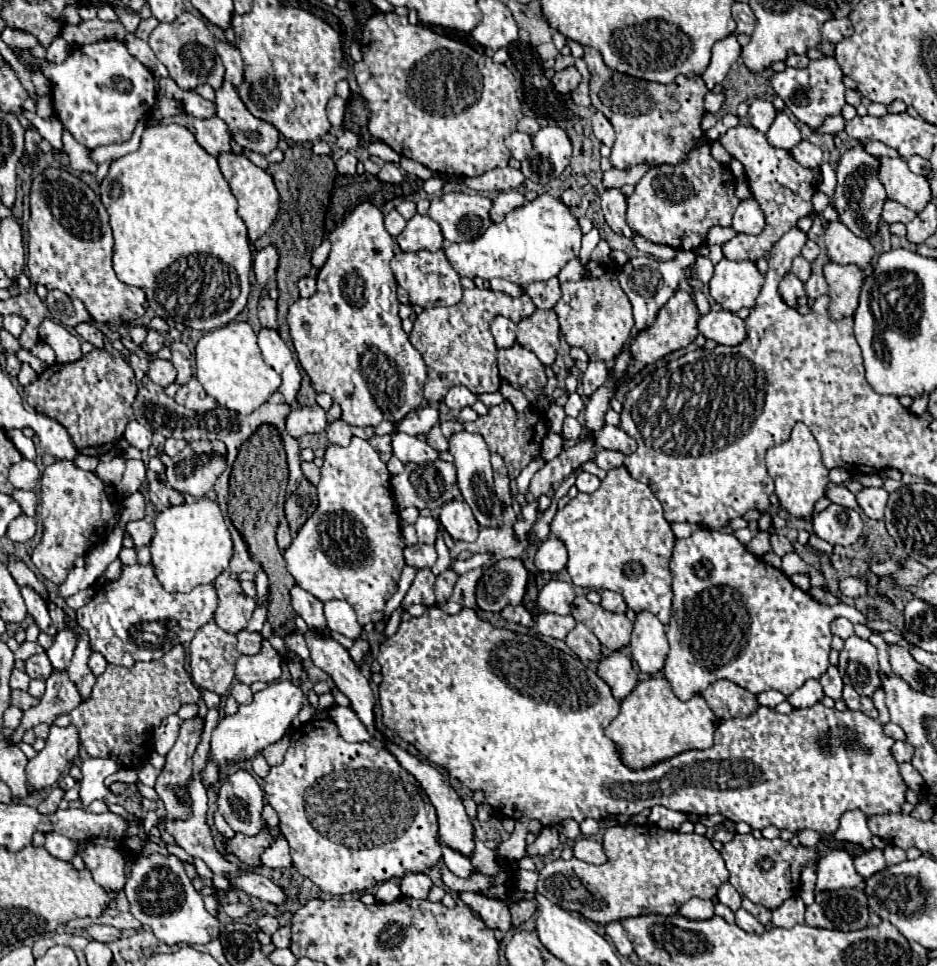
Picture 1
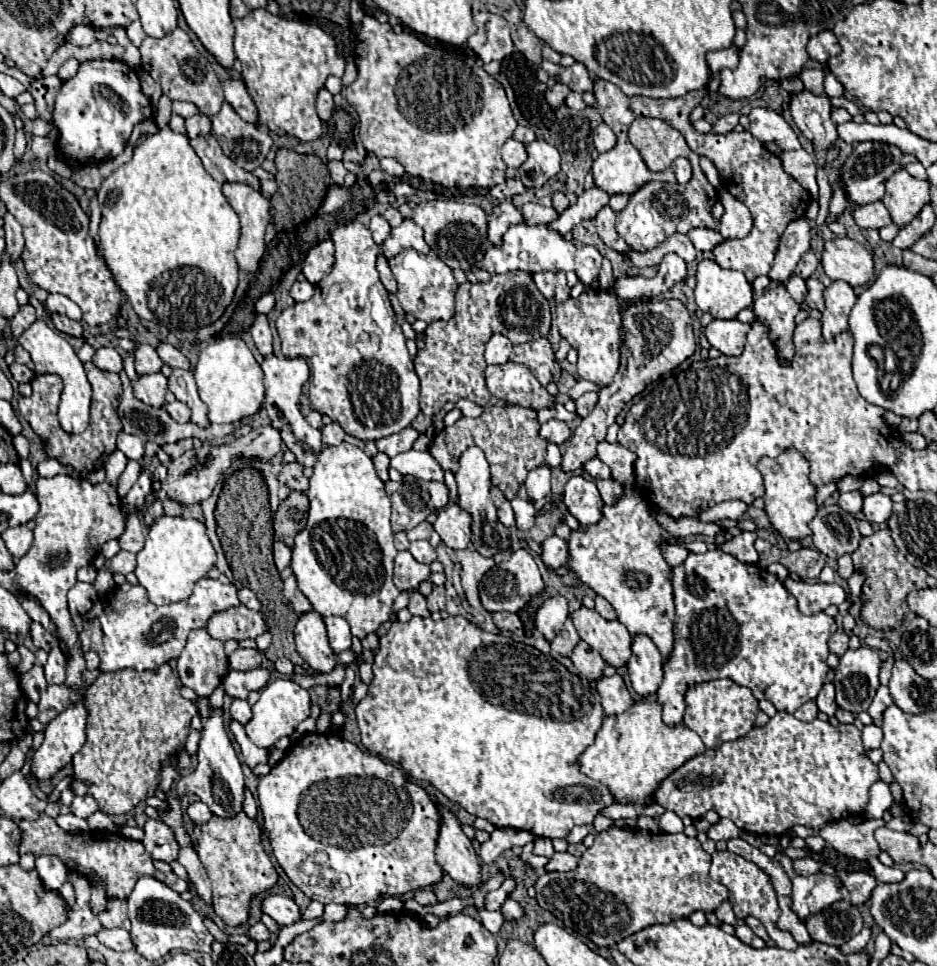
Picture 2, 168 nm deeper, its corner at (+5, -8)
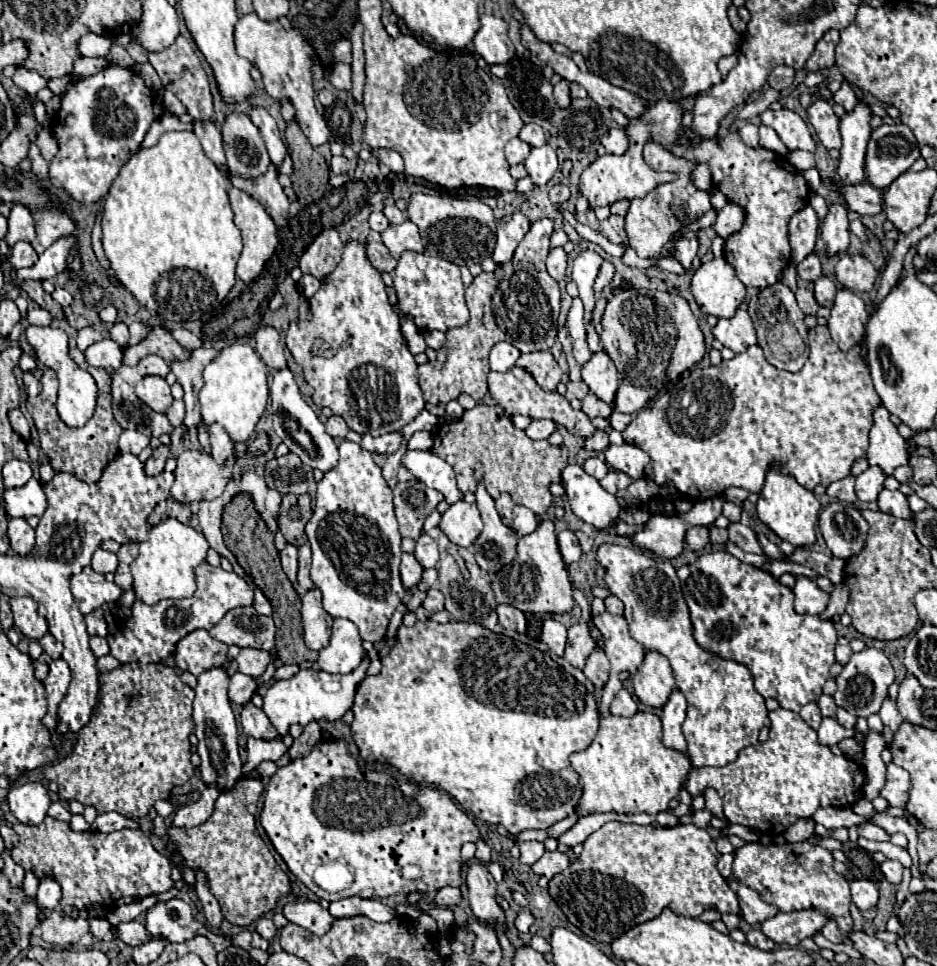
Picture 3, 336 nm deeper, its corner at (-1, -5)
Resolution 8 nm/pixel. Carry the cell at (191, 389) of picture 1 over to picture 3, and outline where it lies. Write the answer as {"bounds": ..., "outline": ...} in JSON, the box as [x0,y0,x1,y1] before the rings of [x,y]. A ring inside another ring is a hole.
{"bounds":[166,401,184,427],"outline":[[[174,401],[174,403],[168,407],[166,417],[168,417],[168,421],[170,421],[174,427],[180,427],[182,421],[184,421],[184,403],[182,403],[182,401]]]}

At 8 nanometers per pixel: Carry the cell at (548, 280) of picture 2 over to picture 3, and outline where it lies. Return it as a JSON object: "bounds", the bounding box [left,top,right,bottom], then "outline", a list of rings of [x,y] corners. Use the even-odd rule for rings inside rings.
{"bounds":[546,247,568,281],"outline":[[[562,247],[550,249],[550,255],[546,259],[546,267],[548,267],[548,273],[552,279],[556,279],[556,281],[564,279],[566,267],[568,267],[568,253]]]}

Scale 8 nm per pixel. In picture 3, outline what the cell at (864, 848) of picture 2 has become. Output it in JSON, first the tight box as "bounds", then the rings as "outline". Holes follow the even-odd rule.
{"bounds":[784,819,814,841],"outline":[[[798,819],[794,825],[790,825],[784,833],[786,841],[806,841],[814,833],[814,819]]]}

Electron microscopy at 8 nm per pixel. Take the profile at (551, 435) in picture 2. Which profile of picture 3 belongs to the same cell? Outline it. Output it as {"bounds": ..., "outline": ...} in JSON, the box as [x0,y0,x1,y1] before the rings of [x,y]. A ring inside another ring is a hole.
{"bounds":[524,419,556,439],"outline":[[[534,419],[524,431],[530,439],[548,439],[550,433],[556,431],[556,423],[552,423],[550,419]]]}

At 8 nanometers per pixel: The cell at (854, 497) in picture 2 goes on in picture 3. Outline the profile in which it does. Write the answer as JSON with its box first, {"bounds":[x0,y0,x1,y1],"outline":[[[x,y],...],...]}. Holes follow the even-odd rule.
{"bounds":[856,467,888,501],"outline":[[[868,467],[856,477],[856,497],[860,501],[876,501],[878,493],[884,489],[884,479],[888,475],[880,467]]]}

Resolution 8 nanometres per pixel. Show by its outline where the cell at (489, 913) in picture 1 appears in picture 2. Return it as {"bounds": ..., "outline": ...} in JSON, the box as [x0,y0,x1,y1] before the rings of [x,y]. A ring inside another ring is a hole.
{"bounds":[502,898,524,920],"outline":[[[508,898],[504,904],[502,904],[502,914],[504,914],[504,920],[520,920],[524,916],[524,908],[520,902]]]}

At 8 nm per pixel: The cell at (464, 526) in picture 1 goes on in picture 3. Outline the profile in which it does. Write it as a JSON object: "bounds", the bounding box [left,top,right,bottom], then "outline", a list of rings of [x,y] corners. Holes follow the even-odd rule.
{"bounds":[440,499,482,547],"outline":[[[464,499],[452,503],[448,511],[442,515],[440,529],[452,543],[460,547],[470,547],[482,531],[482,519],[478,507],[466,503]]]}

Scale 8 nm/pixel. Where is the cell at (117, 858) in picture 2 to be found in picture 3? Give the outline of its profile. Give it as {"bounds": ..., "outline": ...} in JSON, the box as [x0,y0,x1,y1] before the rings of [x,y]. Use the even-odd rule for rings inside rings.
{"bounds":[12,817,174,917],"outline":[[[46,817],[36,827],[18,823],[12,829],[20,837],[20,843],[12,849],[12,859],[26,871],[32,869],[38,879],[44,879],[46,875],[60,883],[60,907],[64,917],[68,917],[72,909],[92,909],[94,903],[102,905],[104,909],[112,905],[114,909],[174,887],[174,881],[170,879],[170,859],[160,855],[152,847],[150,835],[140,829],[120,829],[112,833],[76,833],[68,823],[52,817]]]}

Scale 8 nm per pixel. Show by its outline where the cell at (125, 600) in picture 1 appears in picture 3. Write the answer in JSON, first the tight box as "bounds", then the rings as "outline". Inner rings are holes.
{"bounds":[106,561,254,663],"outline":[[[204,561],[194,569],[194,573],[198,589],[190,599],[162,599],[152,607],[136,601],[130,621],[116,621],[106,637],[110,643],[110,655],[114,655],[120,663],[160,663],[172,655],[174,645],[188,633],[214,627],[234,607],[252,605],[254,591],[250,583],[234,571],[224,571],[222,567],[212,567]]]}

